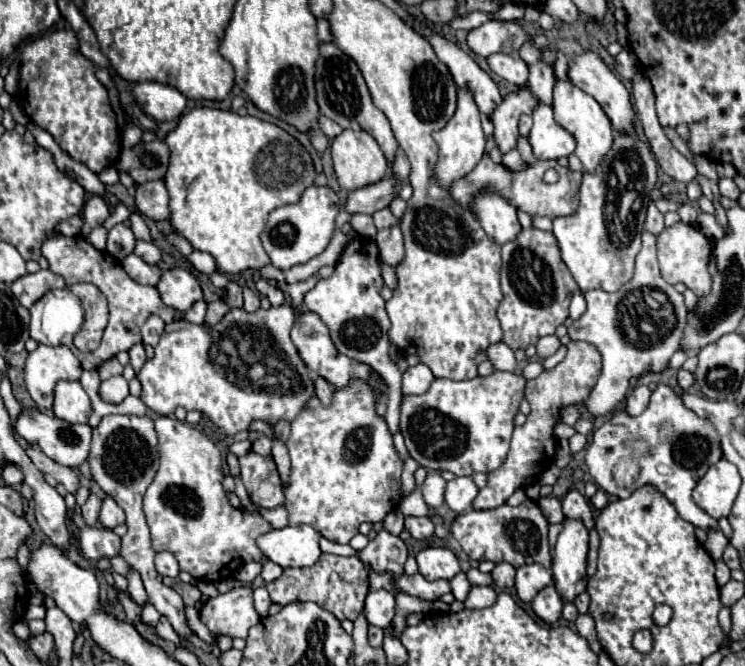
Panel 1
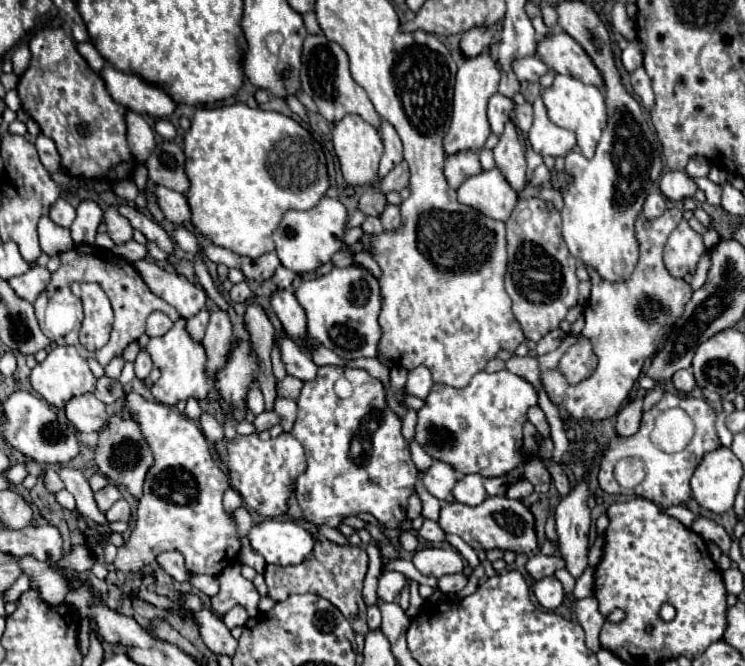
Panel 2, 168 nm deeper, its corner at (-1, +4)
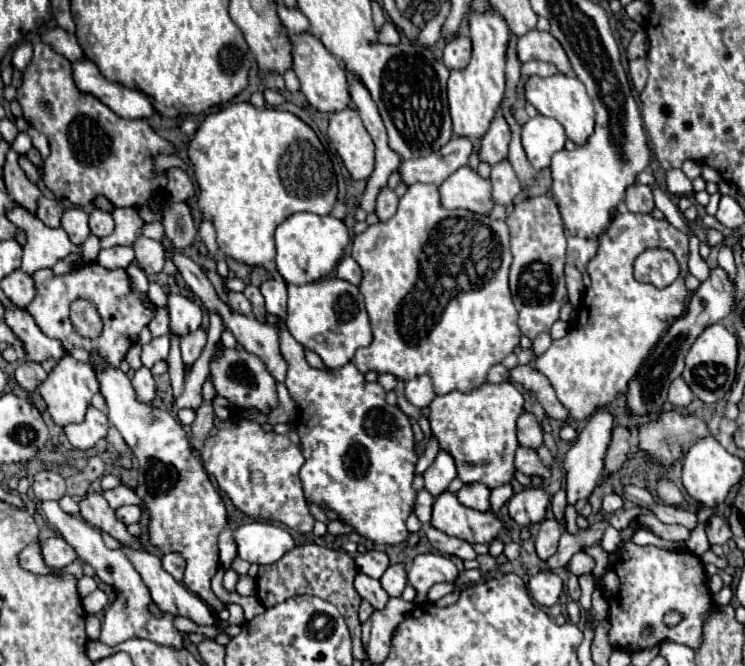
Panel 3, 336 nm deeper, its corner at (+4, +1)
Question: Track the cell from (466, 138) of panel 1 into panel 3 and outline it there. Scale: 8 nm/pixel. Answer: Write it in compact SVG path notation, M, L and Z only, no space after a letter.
M487 8L487 12L471 10L467 22L473 42L473 58L465 70L451 72L447 82L447 98L453 118L453 132L465 138L481 138L495 118L505 94L505 56L507 42L511 40L511 30L495 8Z

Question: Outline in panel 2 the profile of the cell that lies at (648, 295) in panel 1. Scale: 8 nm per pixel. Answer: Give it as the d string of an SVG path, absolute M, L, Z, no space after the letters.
M668 209L658 219L636 219L636 235L640 241L640 259L632 273L632 277L624 283L610 283L604 281L594 269L588 269L592 277L592 293L584 307L586 325L582 329L582 337L590 339L594 353L598 355L598 367L592 375L577 385L571 385L565 377L552 377L558 367L558 359L566 349L574 343L574 337L566 337L562 345L538 357L542 383L548 397L556 405L564 405L566 411L576 419L608 419L618 413L620 405L628 399L634 381L638 379L642 365L650 359L664 337L670 333L672 325L684 313L684 305L692 297L692 289L682 279L674 279L664 263L662 263L662 247L674 227L680 223L682 211Z

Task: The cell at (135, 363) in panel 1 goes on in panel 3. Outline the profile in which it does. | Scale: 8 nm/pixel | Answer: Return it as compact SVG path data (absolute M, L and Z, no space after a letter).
M141 368L135 372L135 378L133 378L133 388L135 388L135 394L137 394L137 400L143 402L143 404L151 404L155 394L157 394L157 386L155 386L155 380L149 372L149 368Z

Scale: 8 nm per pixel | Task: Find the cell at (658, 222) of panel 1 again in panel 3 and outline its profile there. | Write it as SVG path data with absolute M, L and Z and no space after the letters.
M631 184L627 190L625 190L625 208L629 212L641 212L641 214L649 214L655 204L653 204L653 192L649 186L645 184Z

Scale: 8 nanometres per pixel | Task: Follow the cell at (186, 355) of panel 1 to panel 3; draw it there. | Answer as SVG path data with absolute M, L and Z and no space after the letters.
M169 336L153 338L149 344L143 346L143 366L151 368L157 360L167 360L169 354Z

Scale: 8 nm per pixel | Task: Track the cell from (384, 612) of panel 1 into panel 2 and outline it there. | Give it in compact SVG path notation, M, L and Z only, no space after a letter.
M382 571L380 583L378 583L378 597L384 603L396 603L404 583L406 583L406 577L402 573L398 573L398 571Z

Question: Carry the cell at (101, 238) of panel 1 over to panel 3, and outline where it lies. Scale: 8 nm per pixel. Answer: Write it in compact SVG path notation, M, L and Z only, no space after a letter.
M114 208L112 217L115 230L109 236L101 238L101 248L113 248L113 246L125 246L125 244L133 246L145 226L143 218L137 214L135 208Z

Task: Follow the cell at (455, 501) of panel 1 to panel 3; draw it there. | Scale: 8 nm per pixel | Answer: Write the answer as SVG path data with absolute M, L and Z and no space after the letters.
M467 484L457 492L459 500L469 506L475 508L479 512L489 512L491 510L491 502L489 502L489 488L483 484Z

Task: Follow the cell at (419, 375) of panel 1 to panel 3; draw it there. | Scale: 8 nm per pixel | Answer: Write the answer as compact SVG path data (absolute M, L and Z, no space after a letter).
M417 376L417 378L409 380L405 384L405 398L417 408L427 408L435 398L431 378L429 376Z

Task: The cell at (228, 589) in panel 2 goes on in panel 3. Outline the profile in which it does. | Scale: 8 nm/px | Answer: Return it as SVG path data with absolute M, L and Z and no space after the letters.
M241 576L237 582L237 594L255 596L255 580L251 576Z

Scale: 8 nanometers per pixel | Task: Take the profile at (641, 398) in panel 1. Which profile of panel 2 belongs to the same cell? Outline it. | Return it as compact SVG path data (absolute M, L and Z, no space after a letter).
M636 397L628 405L624 405L616 415L618 435L634 435L638 431L640 419L642 419L642 397Z

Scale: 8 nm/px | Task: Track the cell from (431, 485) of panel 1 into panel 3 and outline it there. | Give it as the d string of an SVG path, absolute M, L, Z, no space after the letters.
M439 450L437 458L433 460L433 464L425 470L423 478L425 478L425 488L433 494L439 496L441 492L447 490L449 482L457 476L455 470L455 462L451 458L451 454L447 454L445 450Z

